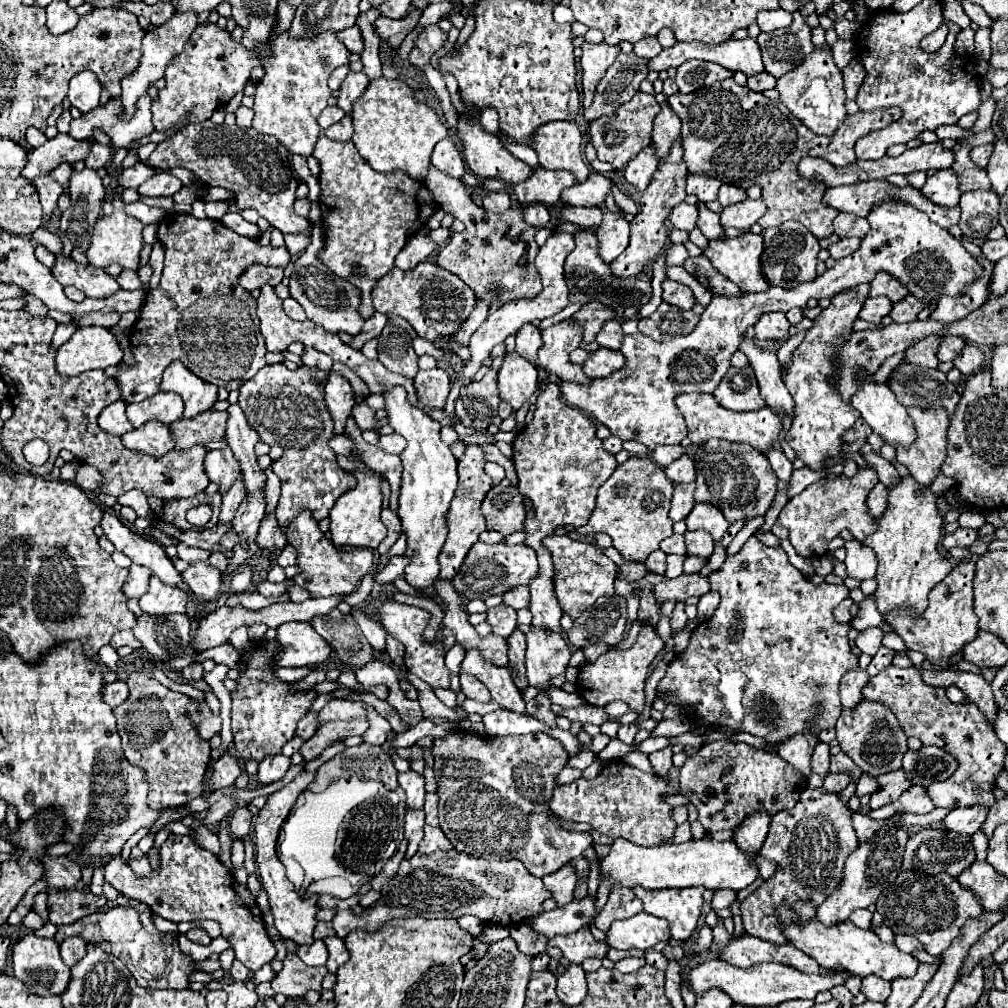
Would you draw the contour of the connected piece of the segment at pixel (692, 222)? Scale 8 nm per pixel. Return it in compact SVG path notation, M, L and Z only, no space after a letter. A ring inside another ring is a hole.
M682 202L682 204L678 204L678 206L670 212L668 220L672 222L674 228L690 232L690 230L696 226L696 220L698 220L698 206L690 206L690 204Z

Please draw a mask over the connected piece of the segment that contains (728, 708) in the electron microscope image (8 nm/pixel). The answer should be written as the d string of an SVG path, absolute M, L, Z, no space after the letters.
M750 536L748 542L740 548L740 552L736 556L726 558L726 562L720 566L720 570L712 572L708 576L710 588L716 590L722 600L718 610L712 614L712 618L708 618L706 622L698 624L696 630L690 636L690 644L684 652L676 654L674 660L668 664L666 676L660 680L658 684L658 696L666 702L666 704L676 704L676 706L690 706L692 708L692 718L700 718L706 726L724 726L728 730L740 730L740 732L750 732L758 738L764 738L768 742L768 746L772 748L772 752L778 752L778 746L782 742L786 742L788 738L796 736L796 734L812 734L818 738L820 730L824 728L832 728L842 712L842 704L840 704L840 696L838 696L838 684L840 678L850 672L850 670L858 670L858 656L852 654L850 642L848 642L848 632L850 632L850 622L842 624L834 618L834 608L848 598L850 590L844 584L812 584L806 576L802 576L790 562L788 556L782 548L770 548L764 546L756 536Z

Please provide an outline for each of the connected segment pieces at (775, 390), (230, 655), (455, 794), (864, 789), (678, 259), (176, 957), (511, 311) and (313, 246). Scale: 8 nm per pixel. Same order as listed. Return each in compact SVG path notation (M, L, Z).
M744 340L740 344L740 350L748 356L758 386L760 386L760 396L764 398L766 406L778 416L778 418L794 418L794 400L790 392L786 390L780 374L780 364L774 352L762 350L754 344L754 340Z
M229 642L226 644L199 652L195 664L201 664L206 659L212 659L216 663L226 664L229 668L237 668L240 659L239 652Z
M460 730L434 740L430 752L436 760L440 828L458 852L488 860L518 858L542 878L594 844L588 832L568 832L548 820L554 778L564 768L568 752L546 732L486 740Z
M864 774L864 776L862 776L862 780L858 782L858 786L856 786L856 792L854 792L854 794L860 798L860 796L864 796L864 794L872 794L876 788L878 788L876 780L874 780L870 774Z
M669 244L665 248L664 254L666 254L668 266L681 266L686 258L689 257L689 253L683 244Z
M120 894L115 901L108 901L102 910L95 912L92 916L86 916L70 926L58 926L54 940L60 944L62 940L70 936L80 936L88 944L94 942L102 950L120 958L140 986L178 988L178 990L188 988L188 976L194 972L192 958L180 952L178 940L172 934L164 934L154 928L152 918L150 918L150 908L123 894Z
M554 232L546 244L540 248L538 256L536 256L536 268L542 276L542 284L544 284L544 290L534 298L534 300L514 300L514 302L508 302L504 306L500 306L498 310L494 310L486 320L484 324L472 334L470 338L470 344L468 344L468 350L470 350L470 360L464 362L464 368L454 374L454 380L456 382L470 382L474 380L476 372L482 368L482 362L490 356L490 350L496 346L496 344L502 344L508 336L516 334L520 330L520 326L524 326L526 322L532 322L532 320L544 320L556 312L560 312L562 308L568 306L568 288L566 288L566 282L564 282L564 260L566 256L572 252L574 248L574 238L572 234L566 234L566 232Z
M312 240L310 246L296 258L294 272L290 276L290 296L306 310L306 316L314 320L314 324L326 328L328 332L346 332L350 336L358 336L366 322L358 310L362 292L348 280L334 276L334 272L330 272L318 258L320 250L322 246L318 246L318 240Z

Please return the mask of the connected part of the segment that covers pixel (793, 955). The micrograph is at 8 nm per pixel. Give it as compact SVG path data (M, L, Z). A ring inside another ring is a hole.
M748 934L740 936L740 938L732 938L720 950L720 958L728 960L730 964L740 966L740 968L750 968L752 964L760 964L760 962L782 962L804 974L832 974L832 970L822 970L822 966L818 962L814 962L810 956L802 954L792 944L776 946L776 944L764 942L764 940L748 936Z

